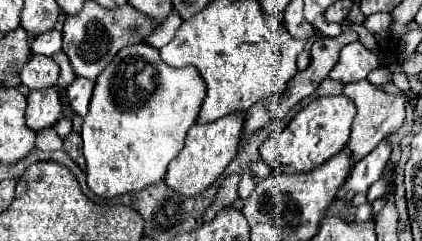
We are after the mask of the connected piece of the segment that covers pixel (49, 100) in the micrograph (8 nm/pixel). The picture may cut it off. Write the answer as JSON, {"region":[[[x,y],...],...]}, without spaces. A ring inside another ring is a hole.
{"region":[[[54,87],[28,93],[26,125],[32,131],[52,127],[60,117],[62,117],[62,103],[60,103],[60,97]]]}

